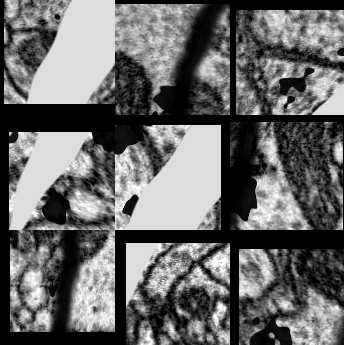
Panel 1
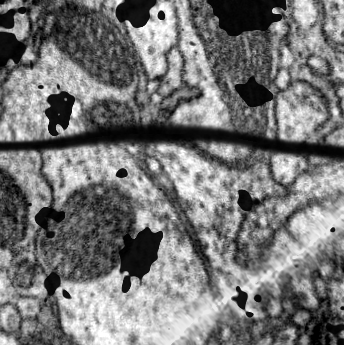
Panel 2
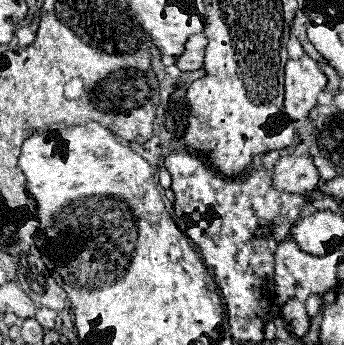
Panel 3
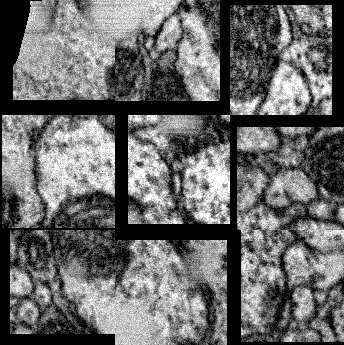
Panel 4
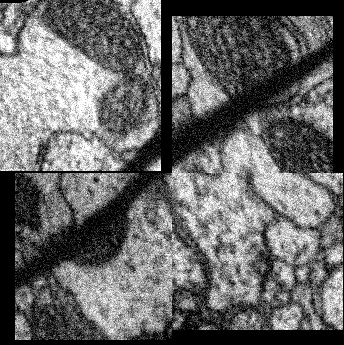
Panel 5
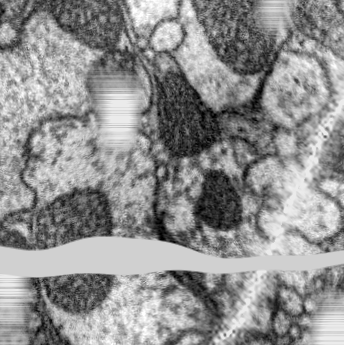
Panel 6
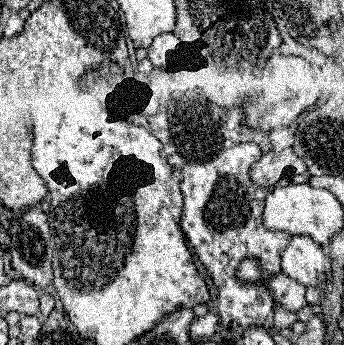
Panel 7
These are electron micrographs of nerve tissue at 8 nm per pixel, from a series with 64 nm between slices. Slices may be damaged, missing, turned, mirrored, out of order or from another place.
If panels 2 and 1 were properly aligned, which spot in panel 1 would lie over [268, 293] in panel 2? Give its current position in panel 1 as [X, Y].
[165, 331]

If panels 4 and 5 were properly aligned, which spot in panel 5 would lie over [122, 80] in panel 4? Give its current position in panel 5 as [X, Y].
[135, 114]

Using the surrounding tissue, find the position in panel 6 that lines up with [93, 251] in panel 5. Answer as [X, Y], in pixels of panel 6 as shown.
[84, 298]

